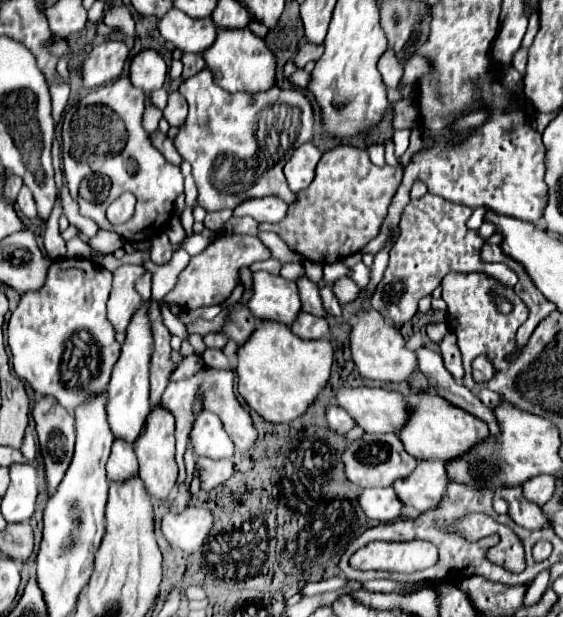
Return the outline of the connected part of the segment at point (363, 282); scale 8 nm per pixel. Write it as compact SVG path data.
M357 264L353 268L353 274L351 274L351 280L358 284L359 288L365 288L371 280L371 270L365 266L365 264Z

